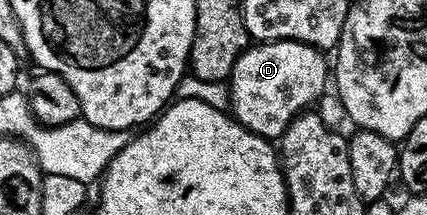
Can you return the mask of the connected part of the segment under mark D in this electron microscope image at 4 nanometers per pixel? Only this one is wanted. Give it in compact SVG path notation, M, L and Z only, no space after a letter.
M270 40L253 43L234 62L234 70L227 81L230 97L231 115L245 128L254 134L272 142L290 126L290 122L301 112L311 109L312 104L324 92L324 87L330 84L330 64L324 61L325 53L318 48L312 48L297 40Z

